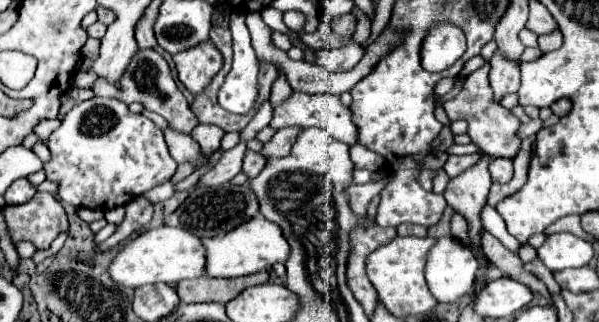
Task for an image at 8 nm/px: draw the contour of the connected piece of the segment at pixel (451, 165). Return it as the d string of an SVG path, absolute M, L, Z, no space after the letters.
M470 154L470 156L448 156L448 160L444 164L444 170L452 178L452 176L462 174L466 168L470 168L476 162L478 162L478 154Z

